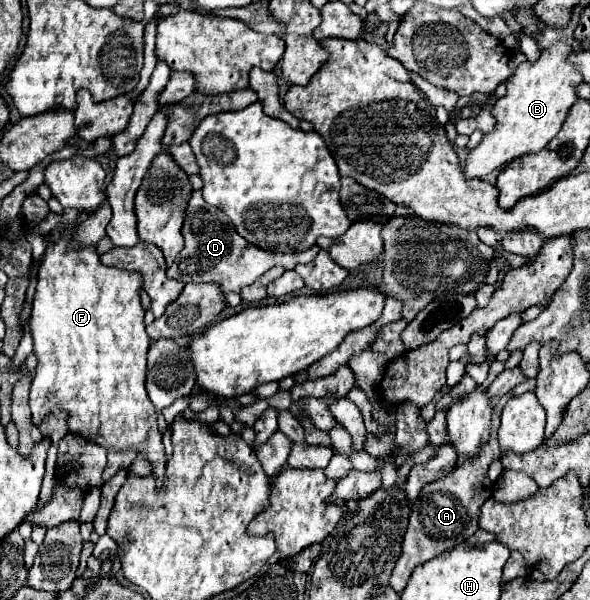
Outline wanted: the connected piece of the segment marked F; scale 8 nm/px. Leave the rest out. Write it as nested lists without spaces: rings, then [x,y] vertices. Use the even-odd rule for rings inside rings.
[[[69,230],[61,234],[61,240],[55,244],[47,242],[47,252],[43,256],[43,264],[39,268],[37,292],[33,298],[31,312],[31,336],[35,344],[35,354],[39,358],[29,406],[31,406],[31,422],[39,426],[53,410],[67,412],[67,428],[69,434],[81,436],[83,440],[95,442],[105,450],[135,450],[147,456],[151,464],[151,472],[157,478],[157,490],[161,490],[161,482],[165,478],[165,452],[161,442],[161,432],[157,428],[155,406],[147,398],[145,390],[145,372],[147,372],[147,350],[151,338],[145,332],[143,324],[143,308],[139,302],[141,276],[129,274],[119,268],[101,266],[99,254],[95,246],[89,250],[69,250]]]

